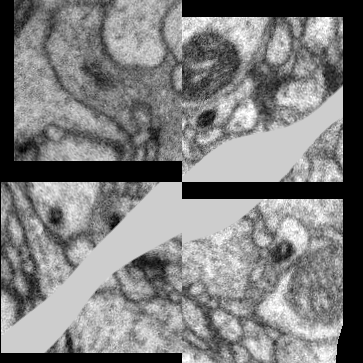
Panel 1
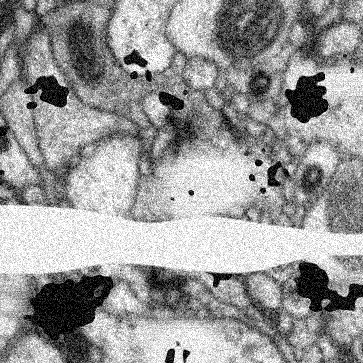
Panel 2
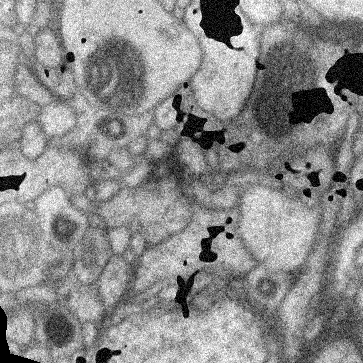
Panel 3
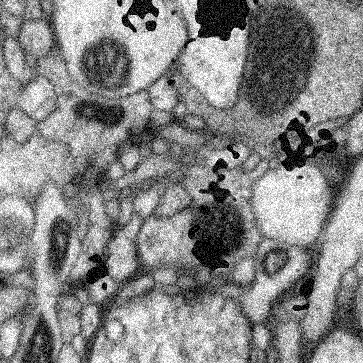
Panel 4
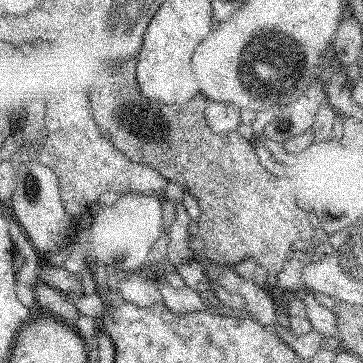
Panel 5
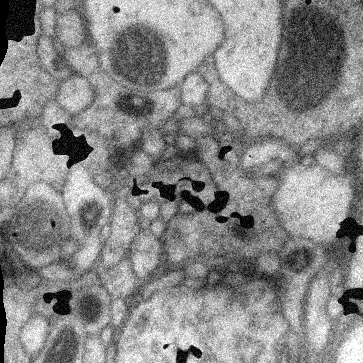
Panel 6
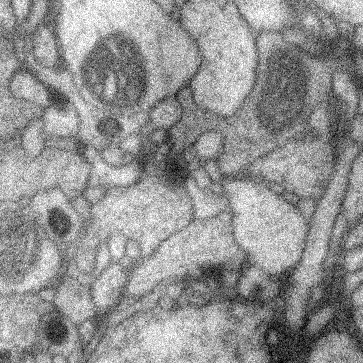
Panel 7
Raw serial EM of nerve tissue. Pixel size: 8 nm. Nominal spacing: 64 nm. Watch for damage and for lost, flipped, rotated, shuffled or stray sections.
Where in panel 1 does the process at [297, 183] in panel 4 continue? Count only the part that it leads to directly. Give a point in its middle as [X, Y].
[60, 190]

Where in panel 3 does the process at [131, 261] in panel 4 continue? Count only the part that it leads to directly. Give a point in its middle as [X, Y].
[114, 283]

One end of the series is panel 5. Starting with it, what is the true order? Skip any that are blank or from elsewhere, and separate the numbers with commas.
5, 1, 2, 7, 3, 6, 4

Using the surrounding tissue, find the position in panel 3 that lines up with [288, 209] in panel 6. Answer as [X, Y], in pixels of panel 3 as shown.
[264, 235]

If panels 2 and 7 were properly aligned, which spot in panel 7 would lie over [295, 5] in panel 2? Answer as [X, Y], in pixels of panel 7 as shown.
[67, 55]

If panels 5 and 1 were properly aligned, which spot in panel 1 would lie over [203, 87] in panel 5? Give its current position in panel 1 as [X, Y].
[174, 50]

